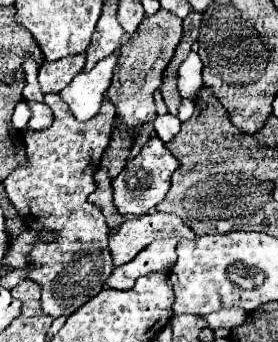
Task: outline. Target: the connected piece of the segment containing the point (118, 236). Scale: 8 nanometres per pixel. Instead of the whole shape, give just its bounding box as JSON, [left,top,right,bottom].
[110,211,196,267]

